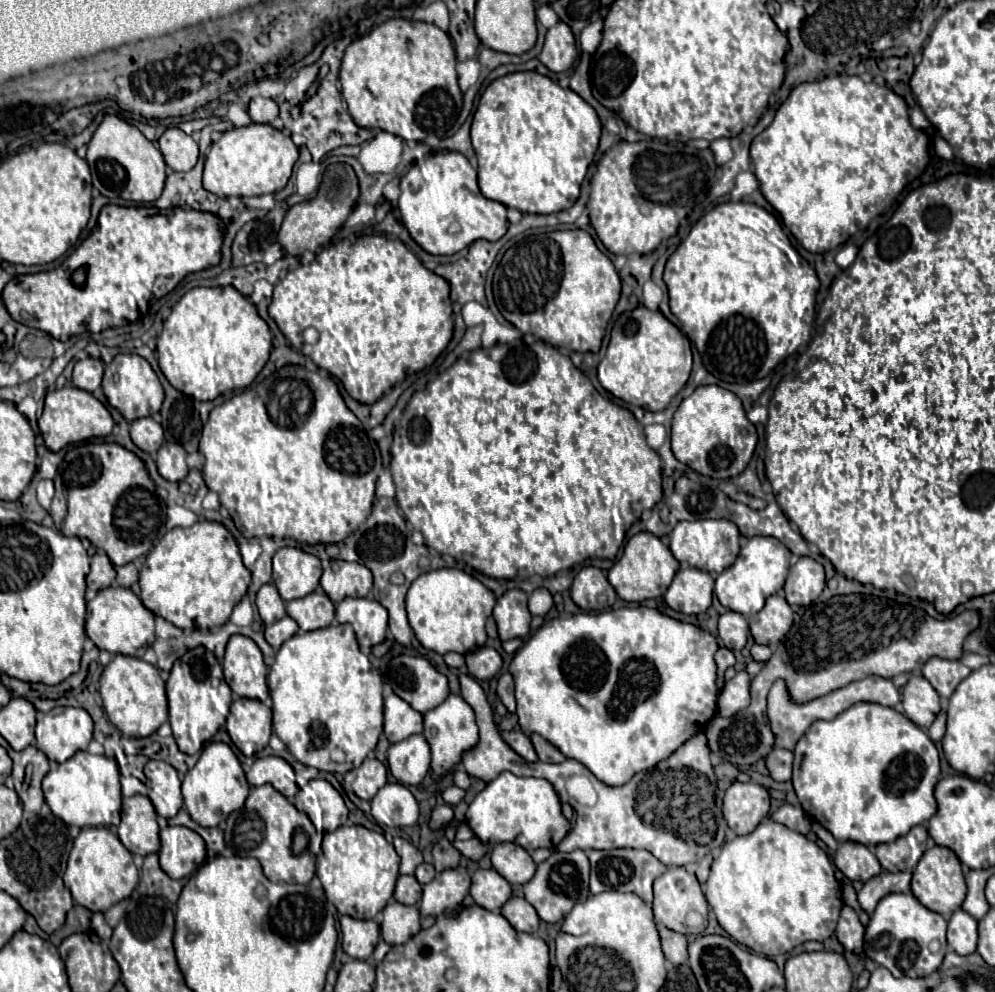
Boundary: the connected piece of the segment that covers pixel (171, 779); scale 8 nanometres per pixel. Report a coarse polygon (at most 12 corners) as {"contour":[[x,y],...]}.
{"contour":[[162,760],[144,768],[148,798],[164,818],[182,806],[178,772]]}

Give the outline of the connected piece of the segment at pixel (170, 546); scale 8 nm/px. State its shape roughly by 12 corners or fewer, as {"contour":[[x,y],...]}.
{"contour":[[172,528],[140,570],[140,600],[180,629],[220,626],[250,570],[234,536]]}

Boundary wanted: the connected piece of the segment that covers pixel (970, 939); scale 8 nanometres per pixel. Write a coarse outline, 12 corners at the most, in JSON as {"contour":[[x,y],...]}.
{"contour":[[964,910],[948,920],[948,944],[960,954],[976,952],[978,922]]}

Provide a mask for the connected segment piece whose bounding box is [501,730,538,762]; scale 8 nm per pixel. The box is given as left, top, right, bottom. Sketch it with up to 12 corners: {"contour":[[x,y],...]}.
{"contour":[[520,730],[501,731],[504,742],[528,762],[536,762],[530,738]]}

